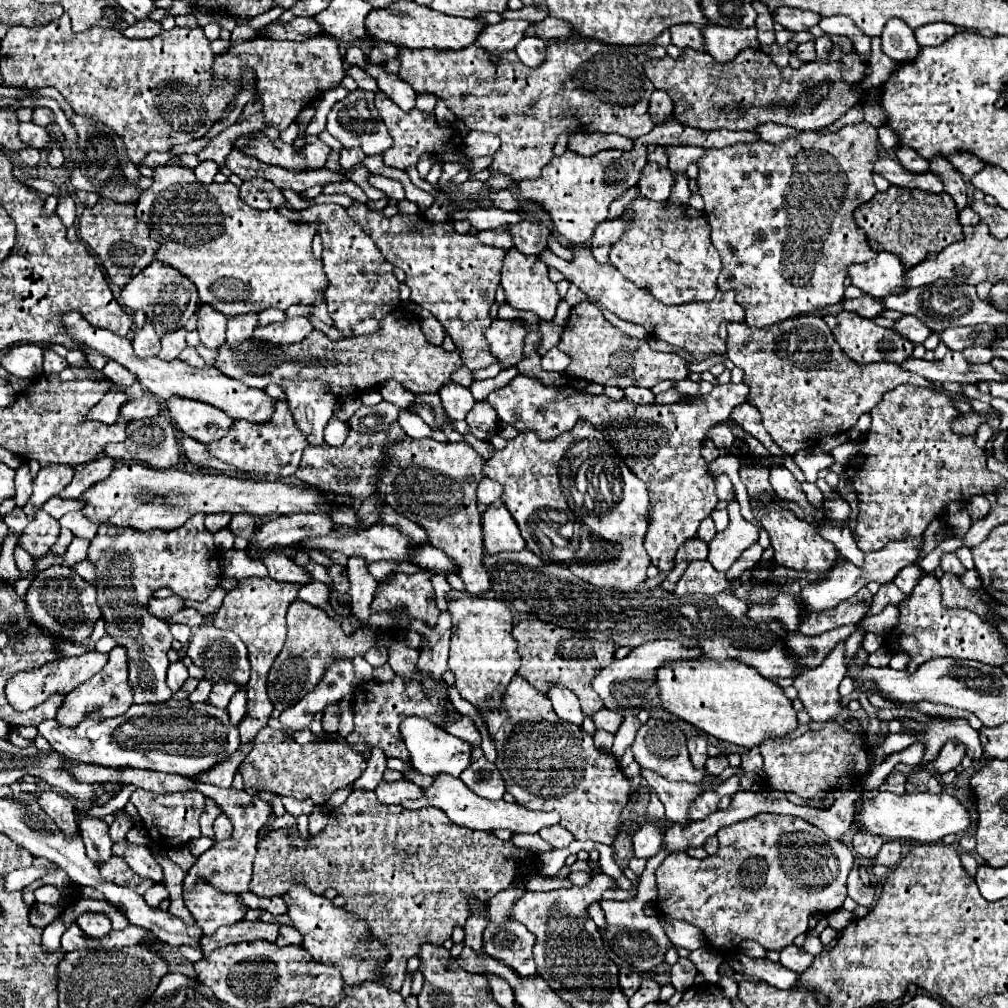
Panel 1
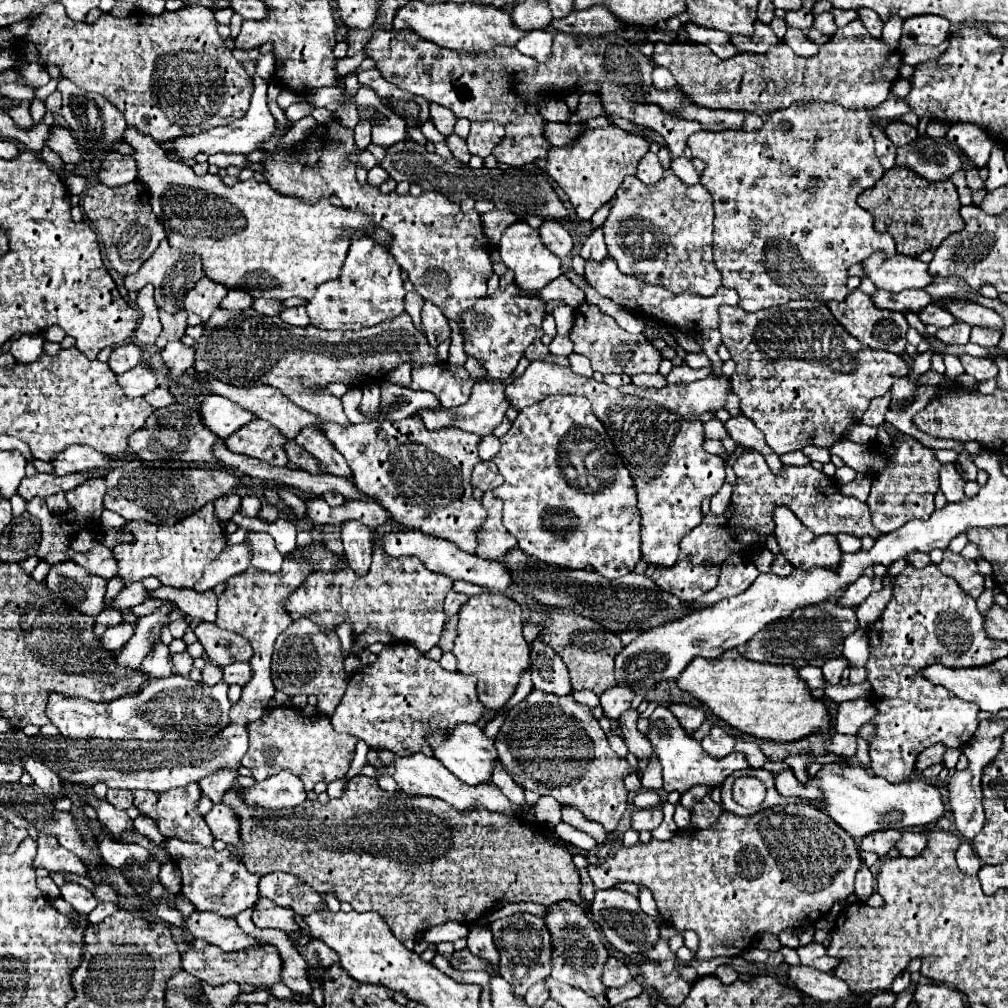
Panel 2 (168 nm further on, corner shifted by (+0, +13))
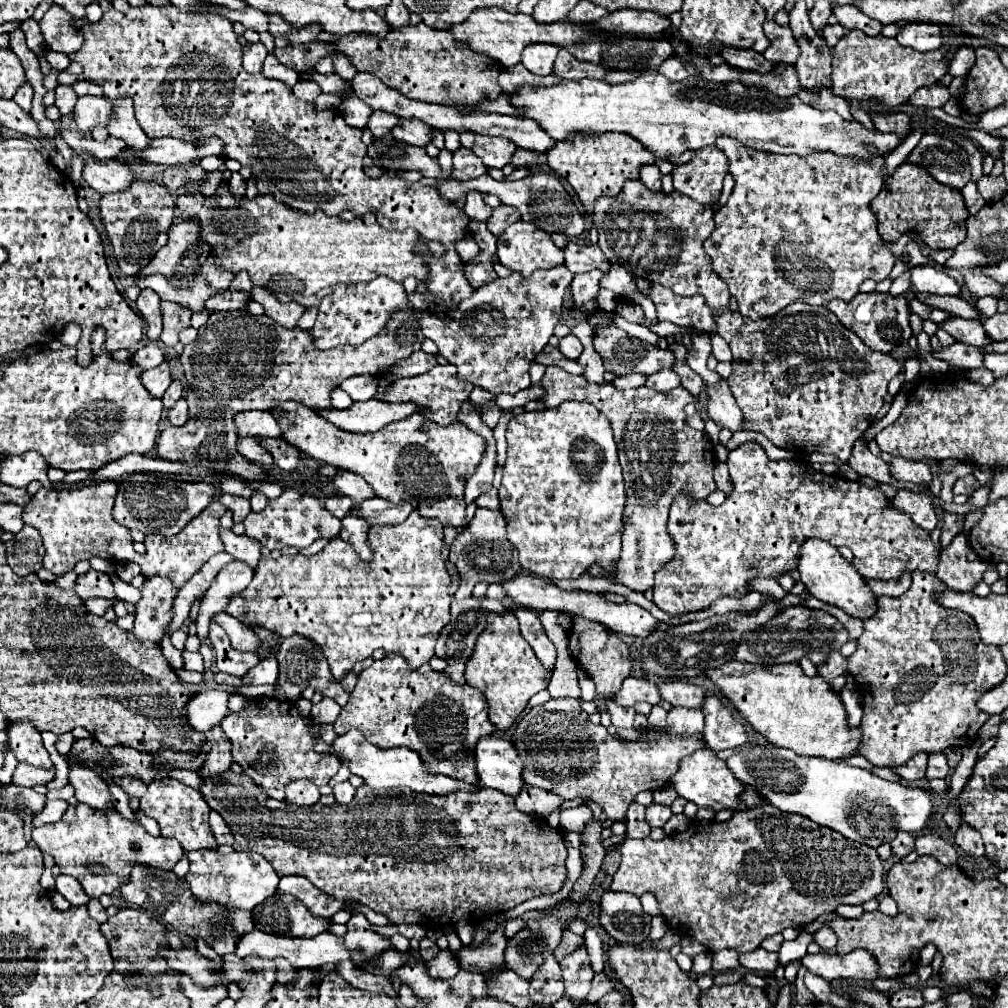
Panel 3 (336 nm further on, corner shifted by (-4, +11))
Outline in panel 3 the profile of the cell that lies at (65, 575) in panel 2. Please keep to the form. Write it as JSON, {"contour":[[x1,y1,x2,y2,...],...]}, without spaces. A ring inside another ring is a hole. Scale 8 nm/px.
{"contour":[[91,569,89,573,81,575,75,587,75,593,85,601,89,597,103,597,103,599,115,599,115,589,109,579,109,575,99,573]]}

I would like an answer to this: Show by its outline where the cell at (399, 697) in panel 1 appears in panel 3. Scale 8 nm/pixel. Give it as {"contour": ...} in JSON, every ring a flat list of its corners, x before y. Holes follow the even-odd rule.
{"contour":[[387,655,359,673,349,703,341,709,333,727,337,735,359,729,381,749,407,747,417,751,429,773,447,775,479,787,481,781,473,759,475,745,481,737,495,733,485,705,487,701,481,691,469,685,459,687,445,673,437,673,429,665,411,671,401,655]]}

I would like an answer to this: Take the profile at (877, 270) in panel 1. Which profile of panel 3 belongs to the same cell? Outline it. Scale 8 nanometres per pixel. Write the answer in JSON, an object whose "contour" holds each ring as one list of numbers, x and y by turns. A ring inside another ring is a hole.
{"contour":[[923,265,911,269,911,285,919,293,937,293,937,295,961,295,961,285,943,273,935,265]]}

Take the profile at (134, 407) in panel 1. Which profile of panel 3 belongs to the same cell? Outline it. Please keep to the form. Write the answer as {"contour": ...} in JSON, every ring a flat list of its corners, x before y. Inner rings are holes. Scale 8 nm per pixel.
{"contour":[[181,399,173,409,171,409,171,415,169,417,169,423,171,425,185,425,189,421,189,409,187,409,187,401]]}

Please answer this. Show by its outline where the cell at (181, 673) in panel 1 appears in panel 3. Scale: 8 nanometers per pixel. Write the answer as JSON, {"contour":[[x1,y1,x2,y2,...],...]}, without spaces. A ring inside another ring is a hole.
{"contour":[[183,651,183,667,189,669,189,671,199,671,199,673,203,673,203,657,201,657,201,653]]}

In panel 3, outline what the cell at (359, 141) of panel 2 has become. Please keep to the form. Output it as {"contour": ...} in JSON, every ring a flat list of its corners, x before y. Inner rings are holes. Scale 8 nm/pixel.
{"contour":[[373,111,371,119,369,119,369,131,373,133,373,137,381,137,385,133,389,133,401,119,395,115,387,115,385,111]]}

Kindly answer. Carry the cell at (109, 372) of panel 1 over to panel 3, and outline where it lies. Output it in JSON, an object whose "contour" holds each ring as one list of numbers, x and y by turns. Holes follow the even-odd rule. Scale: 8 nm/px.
{"contour":[[149,343,141,349,137,349,135,357,133,357,133,363,139,363,139,367,145,367,145,369,151,369,151,367,157,367,159,363,165,361,165,355,163,355,163,349,157,347,155,343]]}

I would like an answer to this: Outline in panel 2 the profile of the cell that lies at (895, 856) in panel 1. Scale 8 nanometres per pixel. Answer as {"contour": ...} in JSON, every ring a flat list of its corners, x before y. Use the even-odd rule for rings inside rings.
{"contour":[[903,831,903,835,901,835,901,839,897,841,897,851,901,853,901,855,907,855,907,857,915,857,915,855,919,855,923,849,925,849,925,845,927,845,927,841,925,841,927,837,923,835,923,833,913,833,913,831]]}

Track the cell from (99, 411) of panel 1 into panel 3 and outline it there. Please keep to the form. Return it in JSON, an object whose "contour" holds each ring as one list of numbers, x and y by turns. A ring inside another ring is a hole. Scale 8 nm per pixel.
{"contour":[[163,361,155,369,145,371,141,375,141,379,143,379,143,385,147,387,147,391,151,391,151,395,161,397,167,391,167,387,171,385,171,367,167,361]]}

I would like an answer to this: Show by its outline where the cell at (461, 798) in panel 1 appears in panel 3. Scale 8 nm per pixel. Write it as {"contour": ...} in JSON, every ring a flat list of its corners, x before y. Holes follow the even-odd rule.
{"contour":[[357,729,347,731,345,735,337,737,331,745,329,745,329,753,337,755,353,775,361,777,367,785,371,785,373,789,391,789,391,787,409,787,413,791,419,793,429,793,429,795,447,795,459,789,467,789,471,791,473,787,467,787,465,783,459,783,451,777,445,775,431,775,427,773,427,769,423,767,419,755,411,749,405,747,397,747,397,749,379,749,373,743,369,743,363,735,359,735]]}

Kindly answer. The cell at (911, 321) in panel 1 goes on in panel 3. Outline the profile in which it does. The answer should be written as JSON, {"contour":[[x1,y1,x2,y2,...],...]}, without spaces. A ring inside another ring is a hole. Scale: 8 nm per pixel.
{"contour":[[953,317,945,323,941,323,945,327,947,333,951,333,955,337,955,341,961,341,961,343,967,343,967,345,973,345,977,349,993,343,991,339,987,339,987,333,981,325,979,319,963,319,963,317]]}

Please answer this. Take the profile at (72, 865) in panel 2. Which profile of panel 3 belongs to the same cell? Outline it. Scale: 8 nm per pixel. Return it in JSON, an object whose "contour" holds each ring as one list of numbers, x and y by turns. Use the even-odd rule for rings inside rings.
{"contour":[[83,803,69,805,61,821,37,827,31,833,31,839,43,853,51,853,61,873,75,877,89,897,101,897,103,893,111,895,131,879,131,869,135,863,171,871,183,857,183,849,177,839,167,839,161,835,151,837,137,821,121,817,119,811,97,811]]}

